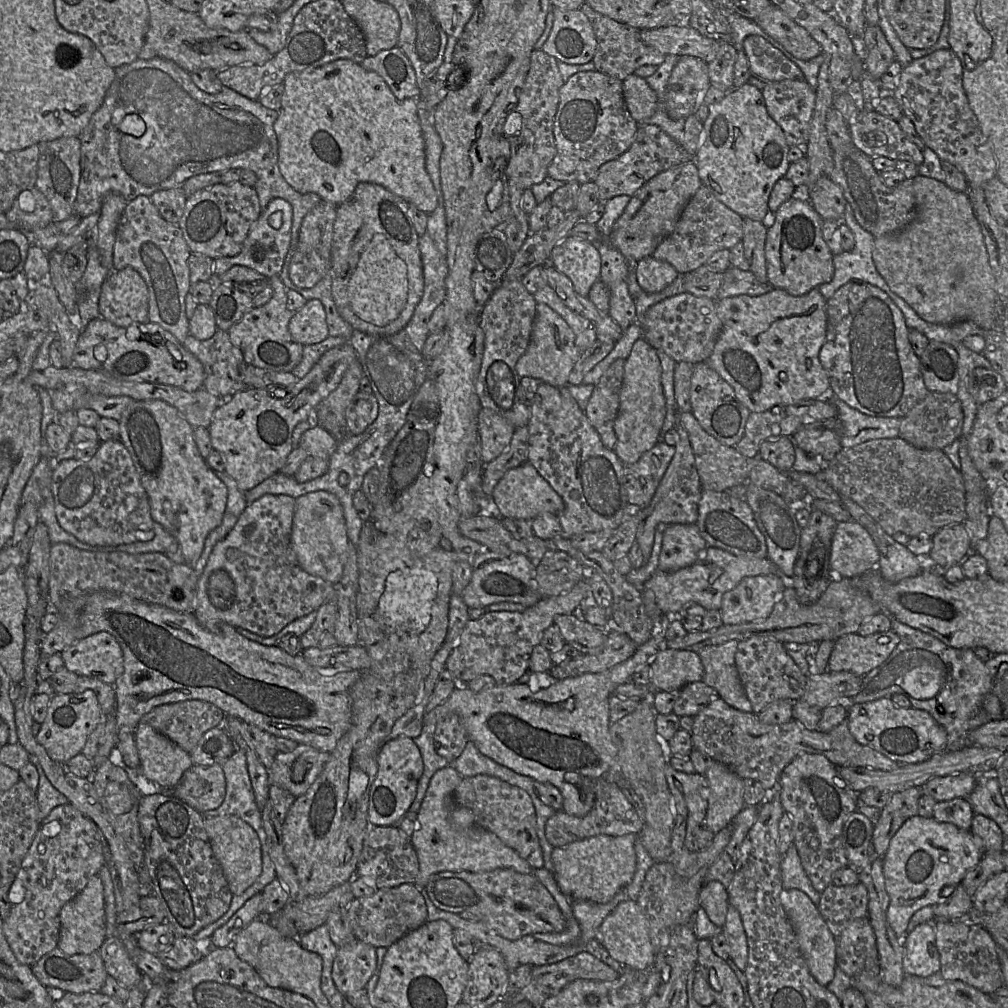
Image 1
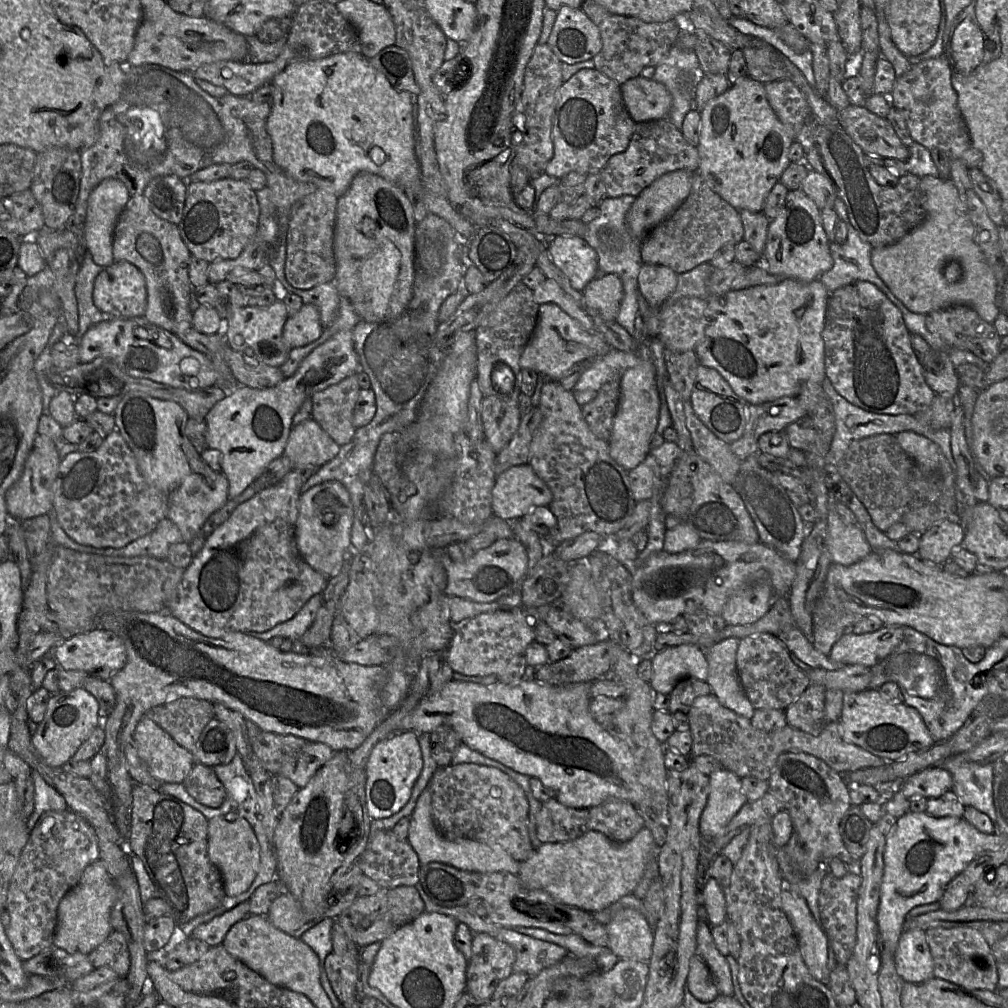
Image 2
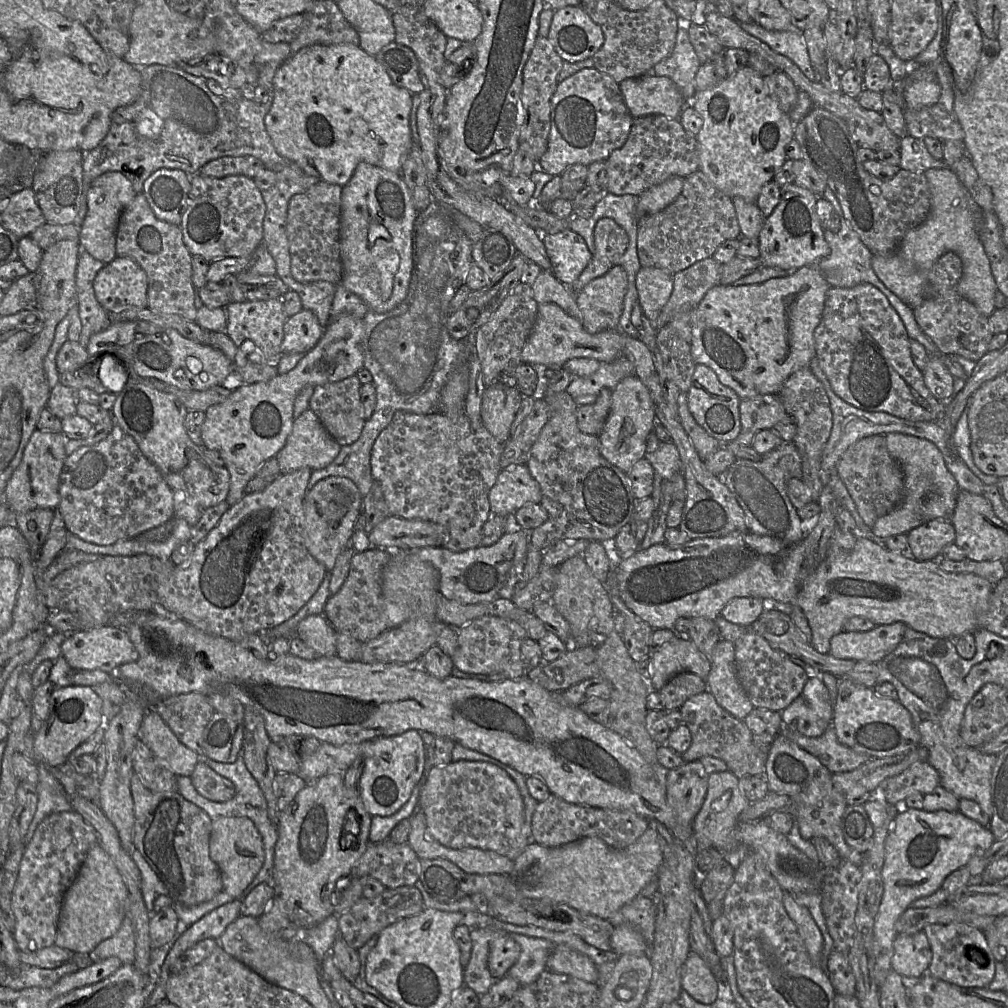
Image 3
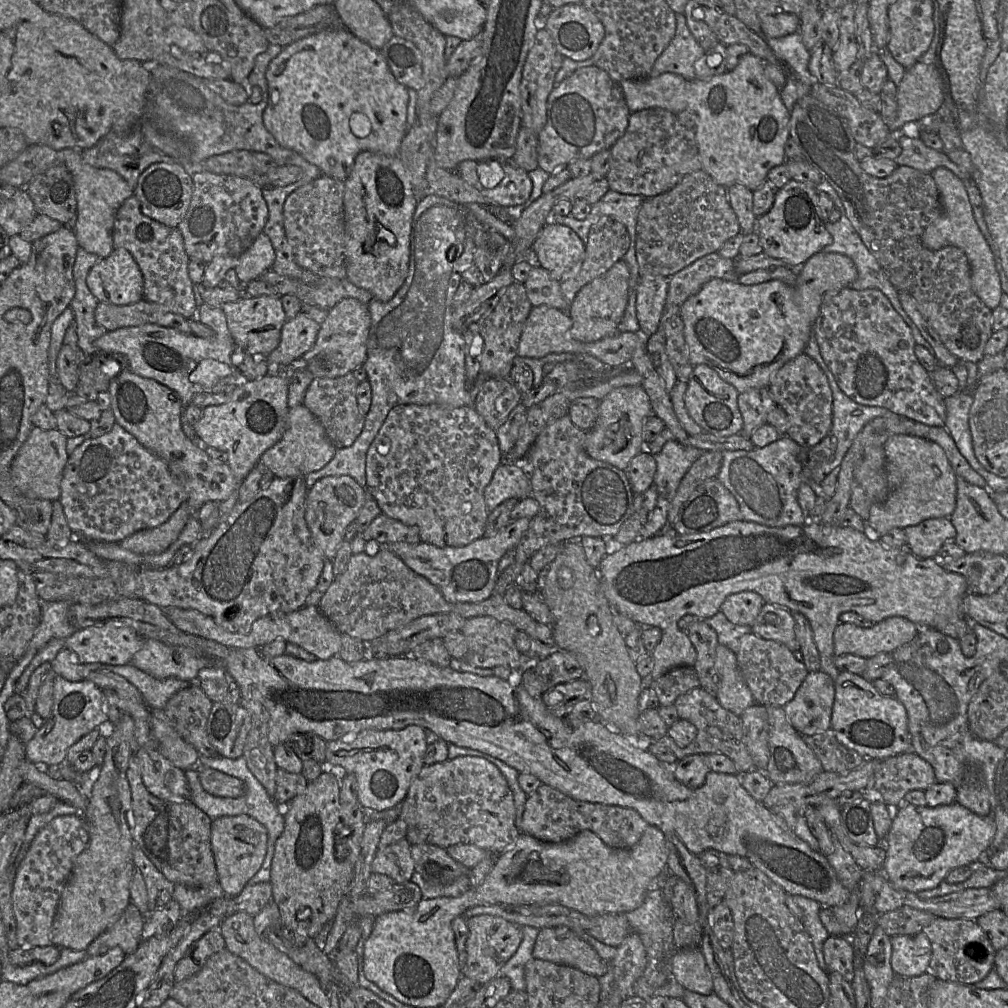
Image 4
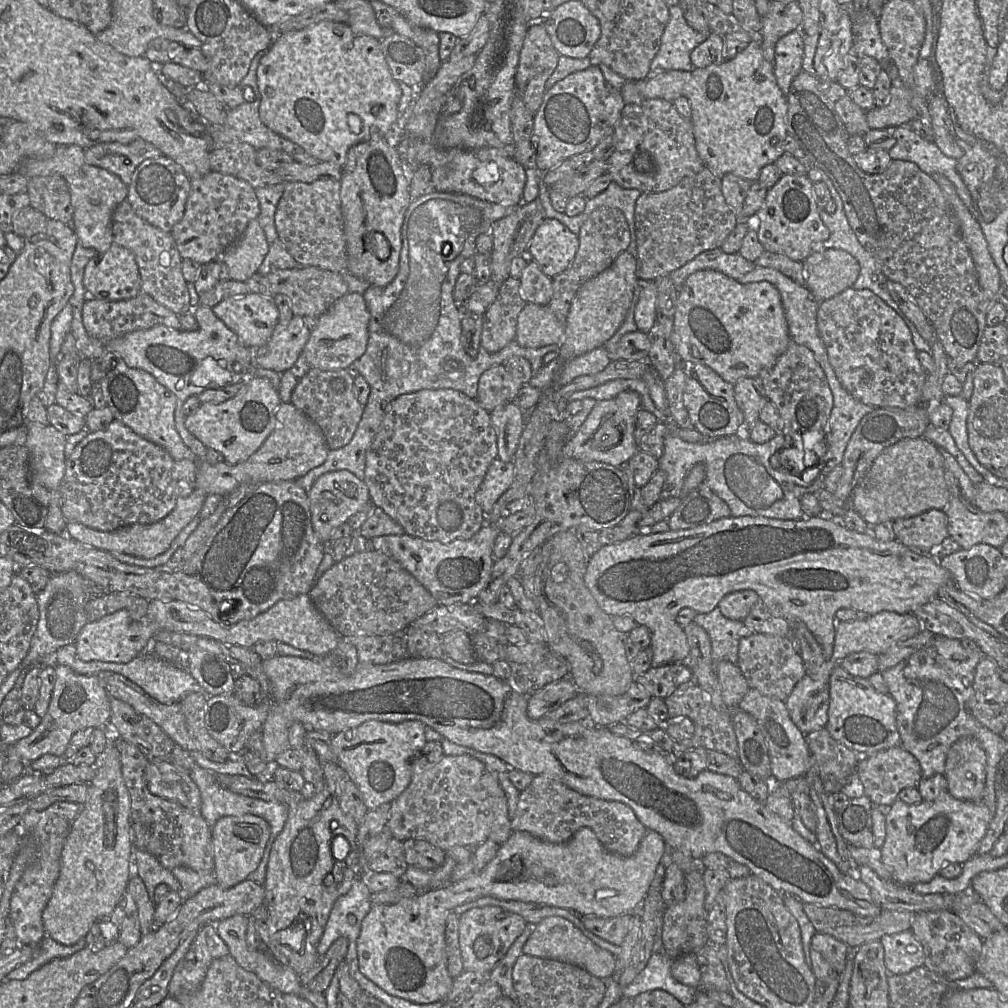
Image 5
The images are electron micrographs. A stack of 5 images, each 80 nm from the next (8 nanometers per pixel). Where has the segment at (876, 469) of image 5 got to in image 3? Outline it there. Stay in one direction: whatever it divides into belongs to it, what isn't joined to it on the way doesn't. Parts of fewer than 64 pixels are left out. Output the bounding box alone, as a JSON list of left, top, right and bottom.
[871,433,960,539]

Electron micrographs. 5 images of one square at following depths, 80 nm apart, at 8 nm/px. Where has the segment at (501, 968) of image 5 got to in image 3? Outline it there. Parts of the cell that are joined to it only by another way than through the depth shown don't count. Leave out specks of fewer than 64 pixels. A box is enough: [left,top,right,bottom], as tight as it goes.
[507,933,555,986]

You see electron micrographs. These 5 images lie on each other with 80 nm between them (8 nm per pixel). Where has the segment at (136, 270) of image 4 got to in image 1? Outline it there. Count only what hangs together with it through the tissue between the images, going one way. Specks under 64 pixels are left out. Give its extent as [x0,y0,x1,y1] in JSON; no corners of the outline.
[98,267,150,334]

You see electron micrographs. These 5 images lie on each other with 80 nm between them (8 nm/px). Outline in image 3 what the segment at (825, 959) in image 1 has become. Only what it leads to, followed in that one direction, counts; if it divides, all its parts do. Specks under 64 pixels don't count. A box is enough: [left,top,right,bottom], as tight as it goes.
[782,892,823,966]

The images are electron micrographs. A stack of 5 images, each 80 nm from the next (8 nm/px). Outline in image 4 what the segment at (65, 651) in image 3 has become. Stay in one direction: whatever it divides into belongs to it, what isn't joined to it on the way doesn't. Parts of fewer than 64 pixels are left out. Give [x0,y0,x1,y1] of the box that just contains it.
[65,622,143,665]

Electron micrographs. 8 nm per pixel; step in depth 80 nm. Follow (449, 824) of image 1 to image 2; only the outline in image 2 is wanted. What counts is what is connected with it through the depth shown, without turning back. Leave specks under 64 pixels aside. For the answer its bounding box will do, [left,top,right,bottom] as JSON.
[406,783,521,875]

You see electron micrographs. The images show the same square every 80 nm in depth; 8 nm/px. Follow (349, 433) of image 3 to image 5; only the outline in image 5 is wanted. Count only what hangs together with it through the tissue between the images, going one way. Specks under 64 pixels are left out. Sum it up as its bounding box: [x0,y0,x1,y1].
[290,368,364,450]

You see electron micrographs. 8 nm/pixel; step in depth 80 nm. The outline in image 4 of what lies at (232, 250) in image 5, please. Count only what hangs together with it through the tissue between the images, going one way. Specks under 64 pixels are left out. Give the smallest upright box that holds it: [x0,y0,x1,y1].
[234,232,275,285]

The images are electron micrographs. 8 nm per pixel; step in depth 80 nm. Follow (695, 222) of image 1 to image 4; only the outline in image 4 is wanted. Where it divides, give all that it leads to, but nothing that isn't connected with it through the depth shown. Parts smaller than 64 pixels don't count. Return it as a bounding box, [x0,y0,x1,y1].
[636,169,740,278]

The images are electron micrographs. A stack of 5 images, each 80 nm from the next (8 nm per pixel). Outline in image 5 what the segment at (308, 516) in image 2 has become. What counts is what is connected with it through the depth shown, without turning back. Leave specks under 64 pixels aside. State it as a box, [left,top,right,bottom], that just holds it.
[308,470,371,544]

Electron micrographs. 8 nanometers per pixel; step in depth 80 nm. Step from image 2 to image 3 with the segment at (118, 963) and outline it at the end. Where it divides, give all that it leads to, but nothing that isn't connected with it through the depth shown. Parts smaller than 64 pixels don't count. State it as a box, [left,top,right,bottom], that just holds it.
[88,917,135,964]

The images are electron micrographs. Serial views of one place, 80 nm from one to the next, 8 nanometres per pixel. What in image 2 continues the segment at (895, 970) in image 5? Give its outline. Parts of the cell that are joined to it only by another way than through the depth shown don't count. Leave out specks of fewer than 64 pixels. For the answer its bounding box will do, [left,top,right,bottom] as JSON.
[894,930,934,983]

